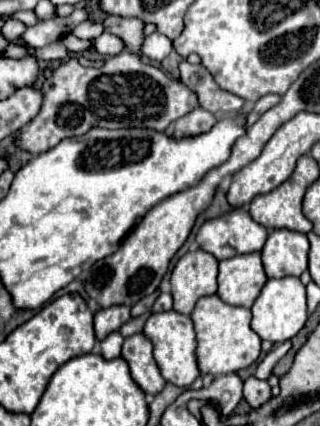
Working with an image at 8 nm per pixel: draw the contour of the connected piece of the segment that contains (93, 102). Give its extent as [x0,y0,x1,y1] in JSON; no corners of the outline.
[17,16,197,152]

